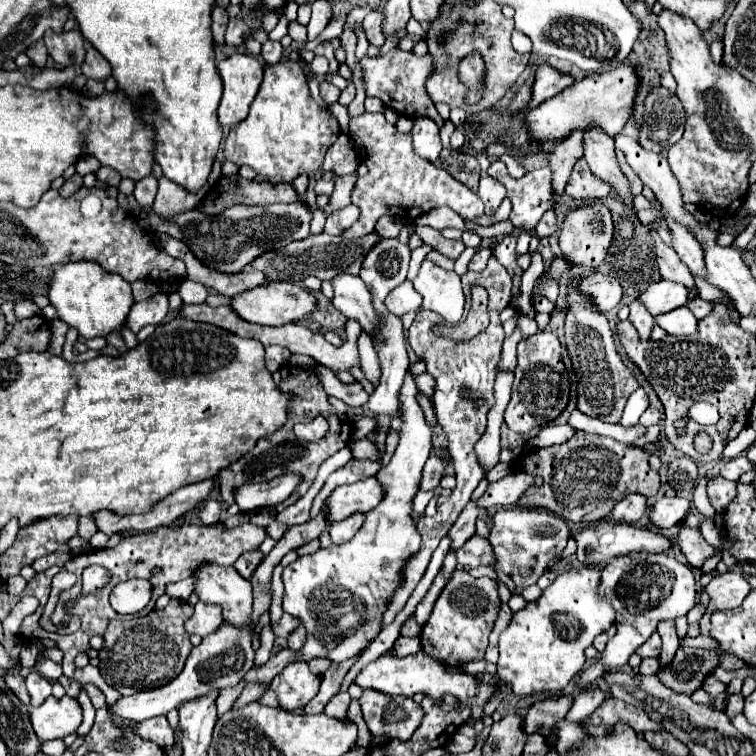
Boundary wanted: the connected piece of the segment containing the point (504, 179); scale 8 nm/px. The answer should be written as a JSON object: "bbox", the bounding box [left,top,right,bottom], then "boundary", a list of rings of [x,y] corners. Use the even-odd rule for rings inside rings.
{"bbox":[488,161,560,229],"boundary":[[[494,161],[488,175],[506,187],[508,199],[512,201],[510,223],[518,229],[534,229],[540,217],[560,203],[560,195],[552,189],[552,175],[548,175],[548,167],[530,171],[522,179],[512,179],[506,165],[502,161]]]}

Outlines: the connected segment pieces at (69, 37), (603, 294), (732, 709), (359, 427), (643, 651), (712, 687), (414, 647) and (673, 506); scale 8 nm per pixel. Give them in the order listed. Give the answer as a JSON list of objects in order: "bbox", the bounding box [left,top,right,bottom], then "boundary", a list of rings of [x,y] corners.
[{"bbox":[44,29,84,67],"boundary":[[[72,29],[68,33],[54,33],[48,31],[44,35],[44,43],[48,49],[48,55],[60,63],[62,67],[80,67],[84,61],[84,39],[80,37],[78,29]]]},{"bbox":[578,273,622,313],"boundary":[[[590,273],[580,277],[578,281],[578,291],[586,297],[590,297],[590,301],[596,305],[596,309],[600,309],[602,313],[614,309],[620,299],[622,299],[622,285],[618,283],[618,279],[610,277],[610,275],[602,275],[602,273]]]},{"bbox":[726,695,744,717],"boundary":[[[730,695],[728,707],[726,707],[726,715],[734,717],[736,713],[742,713],[742,709],[744,709],[744,697],[742,695]]]},{"bbox":[352,417,376,440],"boundary":[[[362,417],[354,423],[352,430],[352,439],[358,440],[365,438],[374,428],[376,420],[374,418]]]},{"bbox":[636,631,660,659],"boundary":[[[654,631],[652,637],[640,645],[640,649],[636,649],[636,653],[644,659],[644,657],[658,657],[660,655],[660,635]]]},{"bbox":[702,675,726,697],"boundary":[[[710,675],[706,681],[704,681],[704,685],[702,685],[702,689],[710,695],[710,697],[716,697],[716,695],[720,695],[720,693],[724,693],[724,689],[726,689],[726,685],[722,683],[722,681],[718,681],[714,675]]]},{"bbox":[394,637,420,657],"boundary":[[[400,637],[400,639],[394,643],[394,649],[396,649],[396,657],[406,657],[406,655],[410,655],[410,653],[420,651],[420,639],[418,639],[418,637],[414,637],[414,639]]]},{"bbox":[648,495,690,529],"boundary":[[[682,495],[660,497],[648,511],[648,519],[654,529],[668,529],[678,525],[690,513],[690,501]]]}]

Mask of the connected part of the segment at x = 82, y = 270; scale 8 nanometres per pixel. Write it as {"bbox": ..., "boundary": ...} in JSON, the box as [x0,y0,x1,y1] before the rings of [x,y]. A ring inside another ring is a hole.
{"bbox":[46,261,134,339],"boundary":[[[92,261],[68,263],[56,267],[46,295],[50,299],[50,305],[56,309],[58,319],[78,329],[78,333],[84,339],[106,337],[108,333],[118,331],[124,325],[126,315],[134,303],[130,283],[124,281],[120,275],[104,271],[100,265]]]}

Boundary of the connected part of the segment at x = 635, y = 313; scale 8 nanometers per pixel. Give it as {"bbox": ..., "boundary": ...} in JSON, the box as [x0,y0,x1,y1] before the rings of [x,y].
{"bbox":[628,299,654,339],"boundary":[[[634,299],[628,307],[630,307],[630,317],[628,317],[628,321],[638,329],[638,333],[640,333],[642,339],[650,339],[650,331],[652,331],[652,327],[654,327],[654,319],[652,319],[652,315],[648,313],[648,309],[646,309],[638,299]]]}

